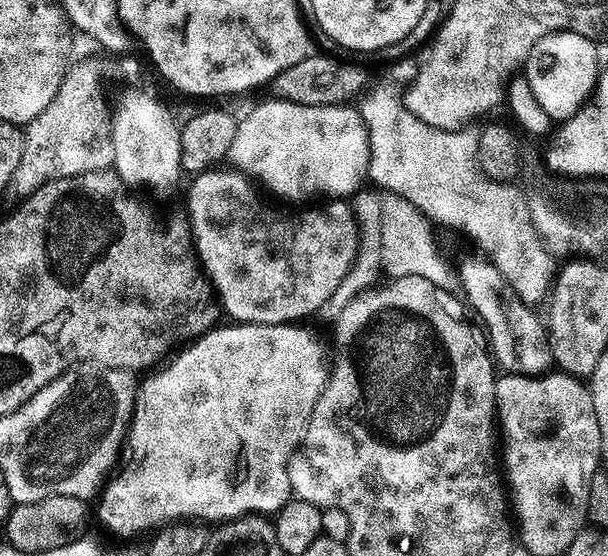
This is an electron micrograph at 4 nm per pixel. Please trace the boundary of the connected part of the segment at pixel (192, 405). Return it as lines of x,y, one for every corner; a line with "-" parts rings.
245,322
223,325
216,325
200,334
199,337
190,339
182,348
176,349
162,365
152,369
144,377
148,377
144,382
138,383
135,391
135,410
131,413
131,425
128,426
126,437
123,439
121,465
108,477
103,489
97,495
99,522
109,533
123,538
119,540
135,540
131,538
137,537
138,534
148,533
147,535
150,535
168,524
182,523
184,520
194,520
199,524
204,524
203,522
222,524
232,522
235,518
245,518
248,514
274,516
293,497
287,461
302,442
303,433
307,431
309,416
327,383
329,377
327,350
321,343
311,339
310,332
303,327
306,326
303,324
282,322
274,326
273,324

